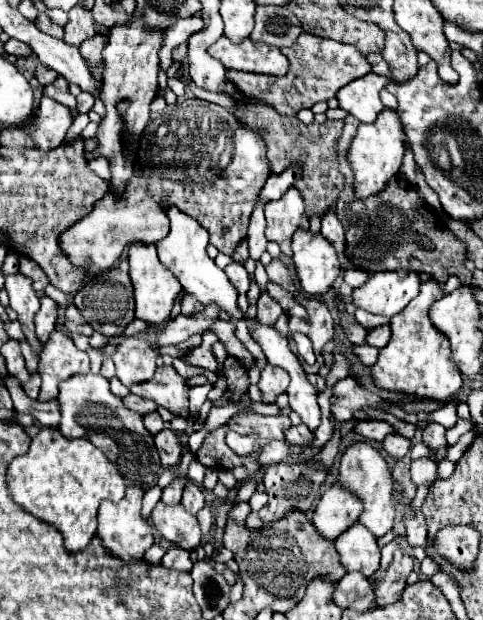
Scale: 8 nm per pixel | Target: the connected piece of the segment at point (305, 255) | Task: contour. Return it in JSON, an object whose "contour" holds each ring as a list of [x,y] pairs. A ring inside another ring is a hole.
{"contour":[[[298,230],[292,240],[292,252],[302,292],[308,296],[326,294],[342,272],[330,242],[322,234]]]}

